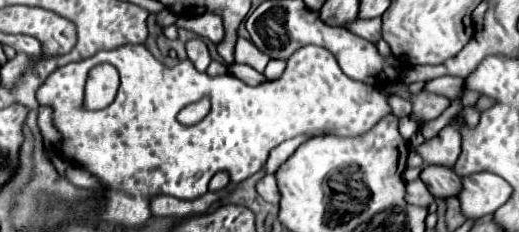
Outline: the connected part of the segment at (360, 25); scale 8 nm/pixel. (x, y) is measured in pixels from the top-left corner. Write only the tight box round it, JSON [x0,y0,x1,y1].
[347,17,383,43]

